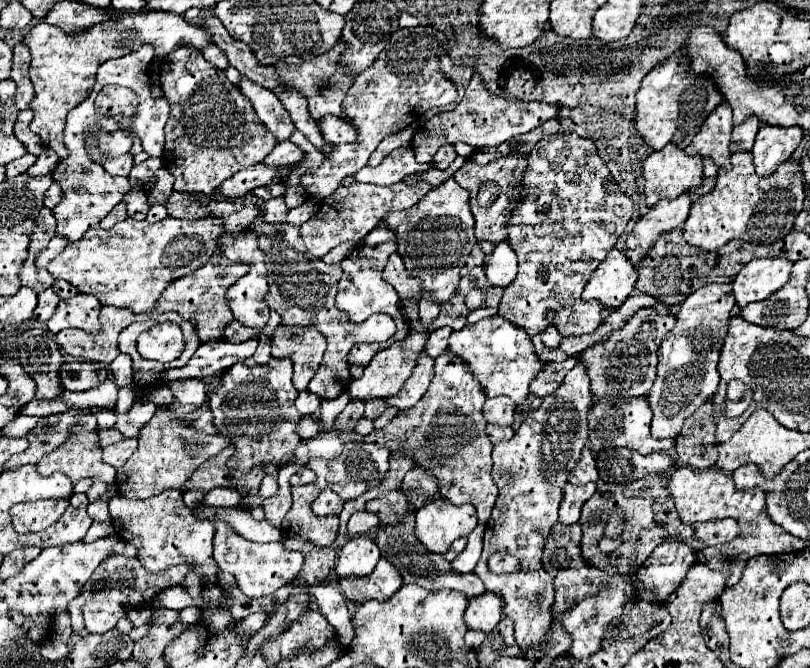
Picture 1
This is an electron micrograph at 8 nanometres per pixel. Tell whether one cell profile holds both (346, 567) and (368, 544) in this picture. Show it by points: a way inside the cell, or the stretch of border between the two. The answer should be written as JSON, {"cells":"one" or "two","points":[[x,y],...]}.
{"cells":"one","points":[[356,555]]}

